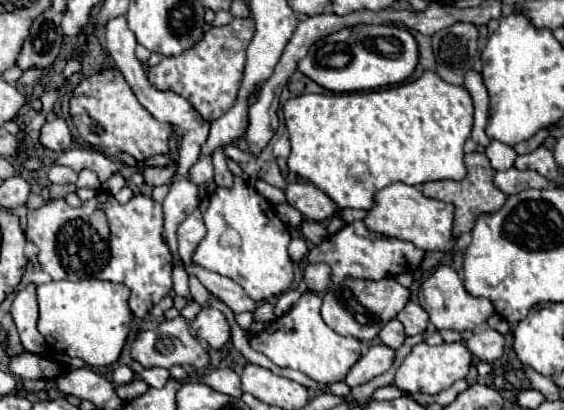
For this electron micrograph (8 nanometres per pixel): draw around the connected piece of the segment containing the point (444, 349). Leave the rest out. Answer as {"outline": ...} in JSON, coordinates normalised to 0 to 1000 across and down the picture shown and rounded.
{"outline":[[[755,834],[738,839],[727,863],[716,873],[716,883],[709,888],[709,898],[702,902],[702,922],[699,937],[713,951],[713,956],[727,956],[727,961],[777,961],[787,946],[798,946],[809,927],[819,927],[830,917],[833,902],[833,878],[837,863],[833,854],[819,839],[819,834],[801,834],[801,839],[780,839],[780,844],[762,844]]]}

